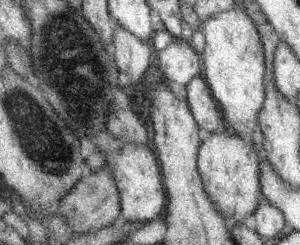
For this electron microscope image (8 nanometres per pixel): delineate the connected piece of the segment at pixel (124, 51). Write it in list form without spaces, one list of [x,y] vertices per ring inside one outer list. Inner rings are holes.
[[[117,22],[113,36],[115,36],[115,42],[111,44],[111,48],[113,48],[113,56],[117,60],[117,68],[121,70],[121,74],[127,80],[131,80],[133,86],[137,86],[145,78],[145,74],[151,66],[151,58],[149,58],[151,46],[149,46],[149,42],[123,30],[119,26],[119,22]]]

